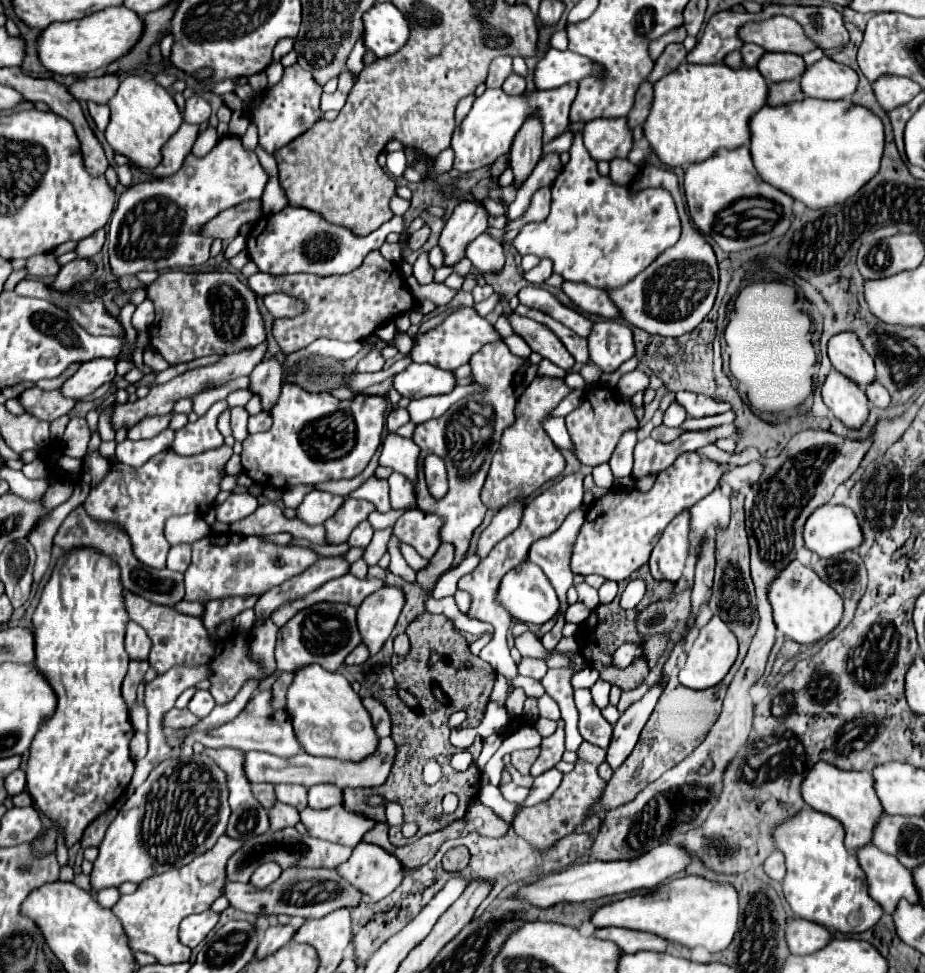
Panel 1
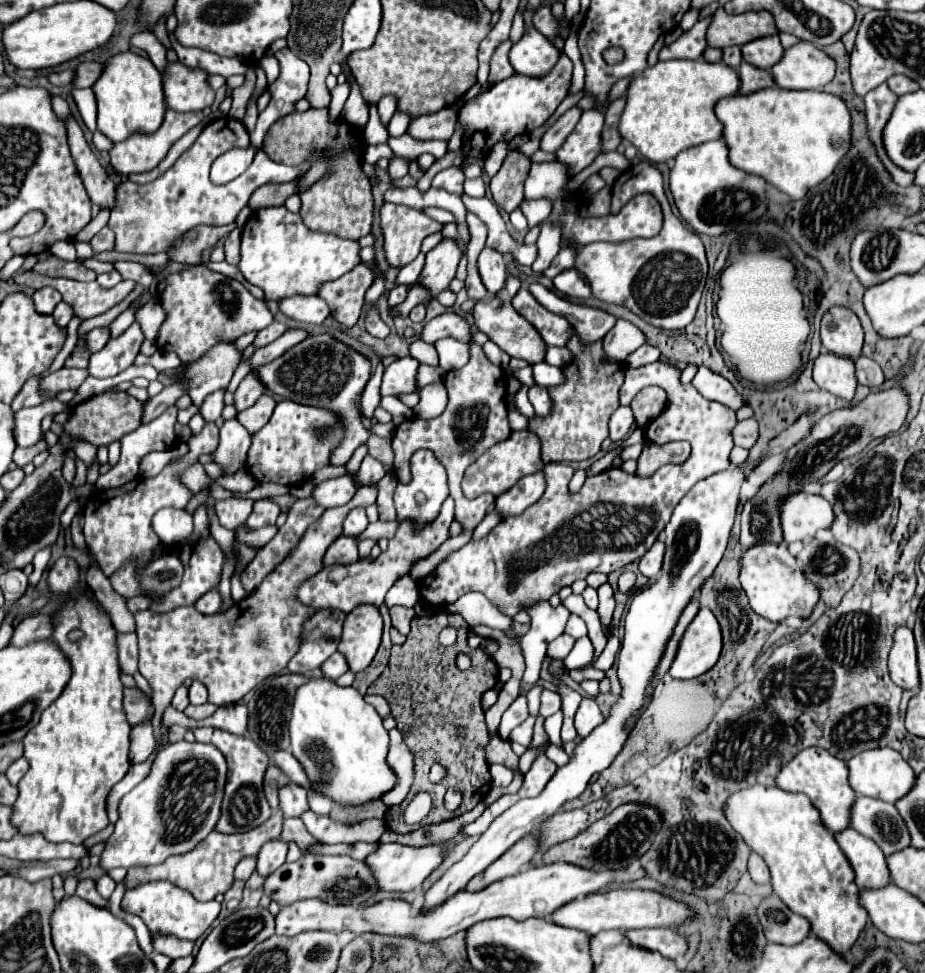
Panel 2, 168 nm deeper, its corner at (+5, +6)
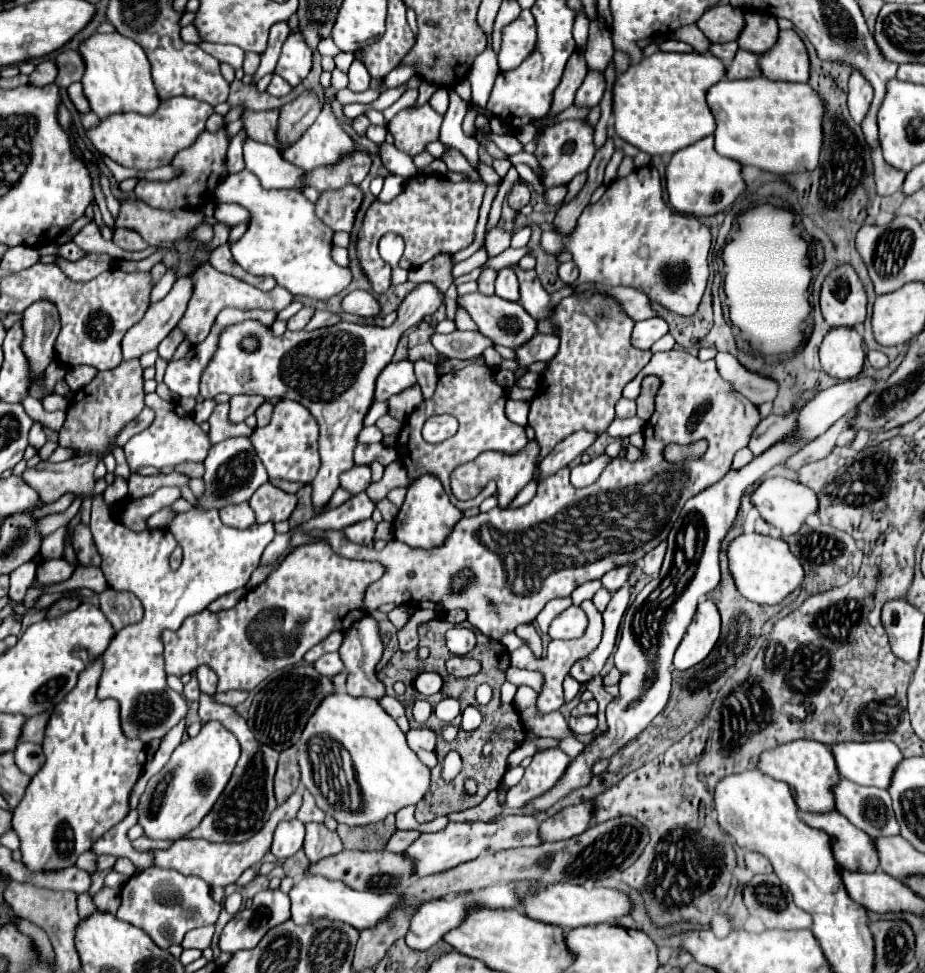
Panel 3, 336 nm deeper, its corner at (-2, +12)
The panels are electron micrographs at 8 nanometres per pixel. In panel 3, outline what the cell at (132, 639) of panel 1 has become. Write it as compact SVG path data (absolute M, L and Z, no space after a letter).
M78 526L72 536L74 552L82 566L100 566L100 554L96 552L96 546L92 544L92 534L88 526Z

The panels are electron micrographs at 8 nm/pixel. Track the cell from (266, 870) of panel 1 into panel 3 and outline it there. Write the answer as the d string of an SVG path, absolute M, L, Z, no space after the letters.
M300 820L280 822L274 832L274 842L270 852L278 860L286 860L302 848L302 842L304 842L304 824Z

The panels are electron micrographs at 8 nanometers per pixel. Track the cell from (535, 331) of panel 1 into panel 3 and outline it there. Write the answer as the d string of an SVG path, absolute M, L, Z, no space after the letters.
M480 292L474 294L466 294L458 298L458 304L464 306L468 310L468 314L472 316L472 320L478 324L478 330L488 336L494 344L506 346L506 348L520 348L524 346L538 330L538 322L532 320L532 316L528 316L528 312L524 312L524 308L520 308L518 302L508 302L508 300L500 300L500 296L484 296Z

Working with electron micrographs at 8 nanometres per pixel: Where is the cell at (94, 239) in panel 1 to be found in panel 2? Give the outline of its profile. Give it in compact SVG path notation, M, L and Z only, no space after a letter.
M105 226L99 234L93 236L91 246L93 246L95 252L107 252L107 250L113 250L113 248L115 248L115 234L113 234L113 230L109 230L109 226Z

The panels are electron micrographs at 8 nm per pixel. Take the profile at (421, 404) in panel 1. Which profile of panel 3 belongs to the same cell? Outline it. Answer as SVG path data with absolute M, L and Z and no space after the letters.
M374 402L364 418L364 426L372 426L380 416L384 416L388 412L388 402Z

